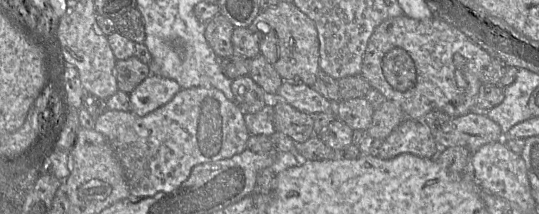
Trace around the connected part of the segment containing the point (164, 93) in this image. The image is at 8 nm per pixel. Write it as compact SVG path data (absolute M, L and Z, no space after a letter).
M150 74L129 93L130 111L145 116L171 101L180 89L175 80Z

